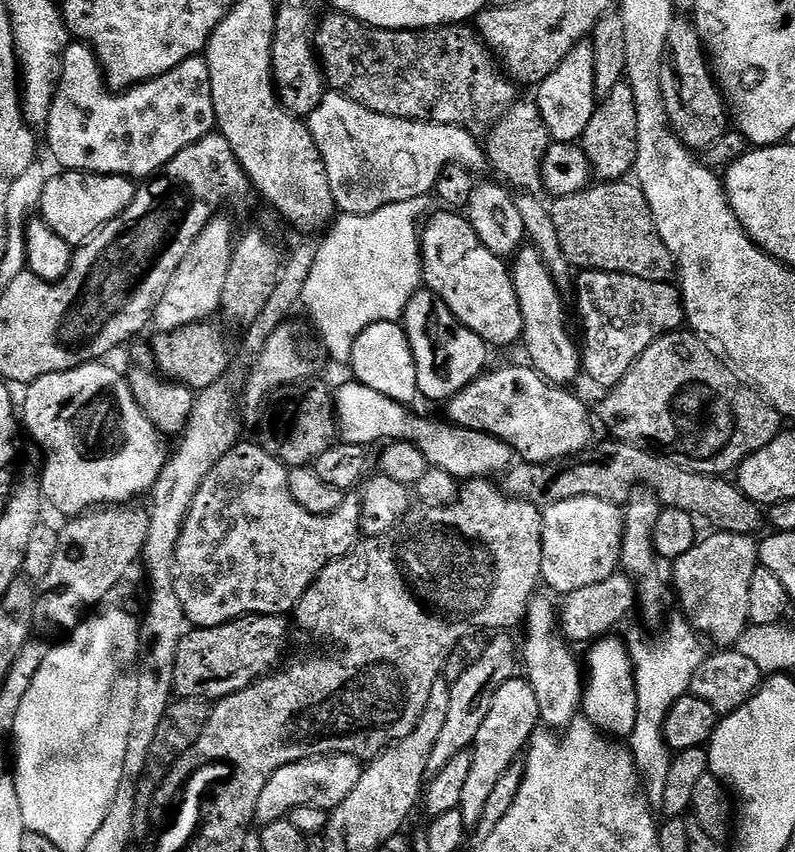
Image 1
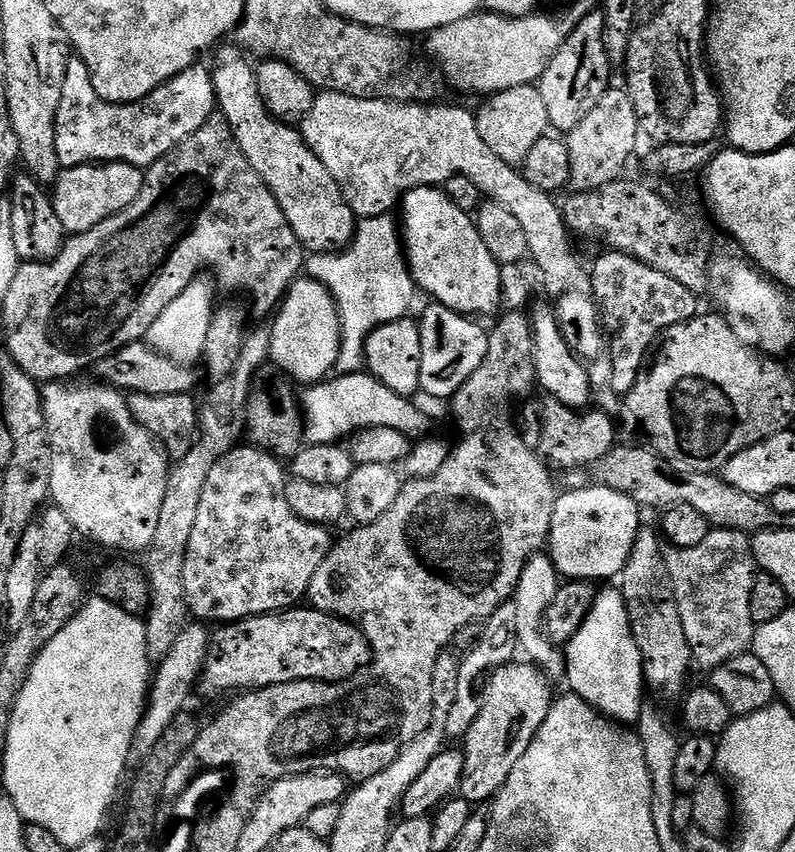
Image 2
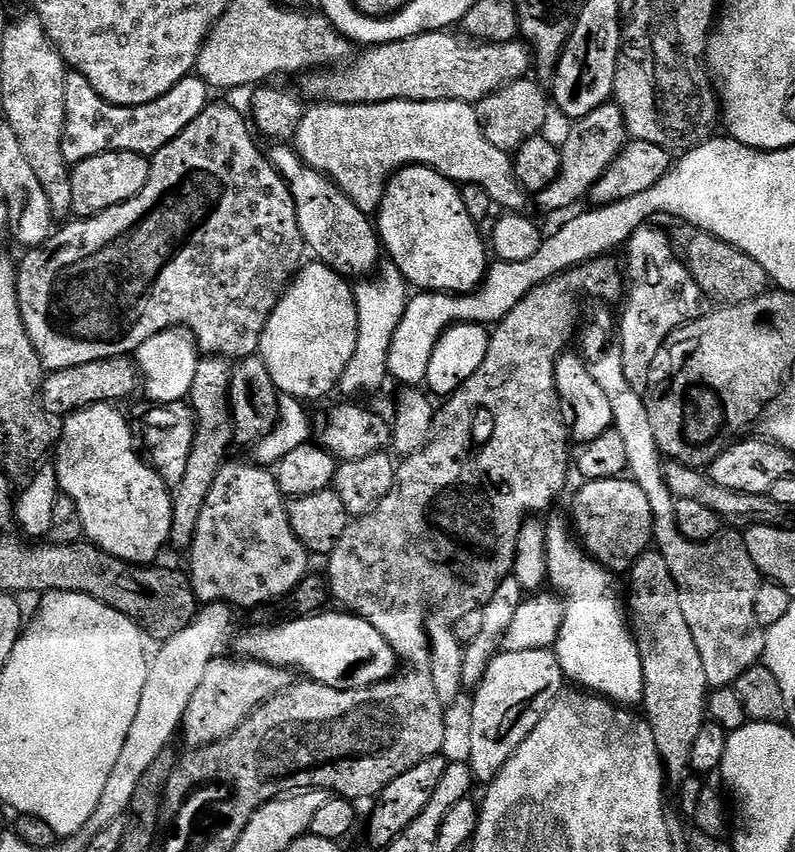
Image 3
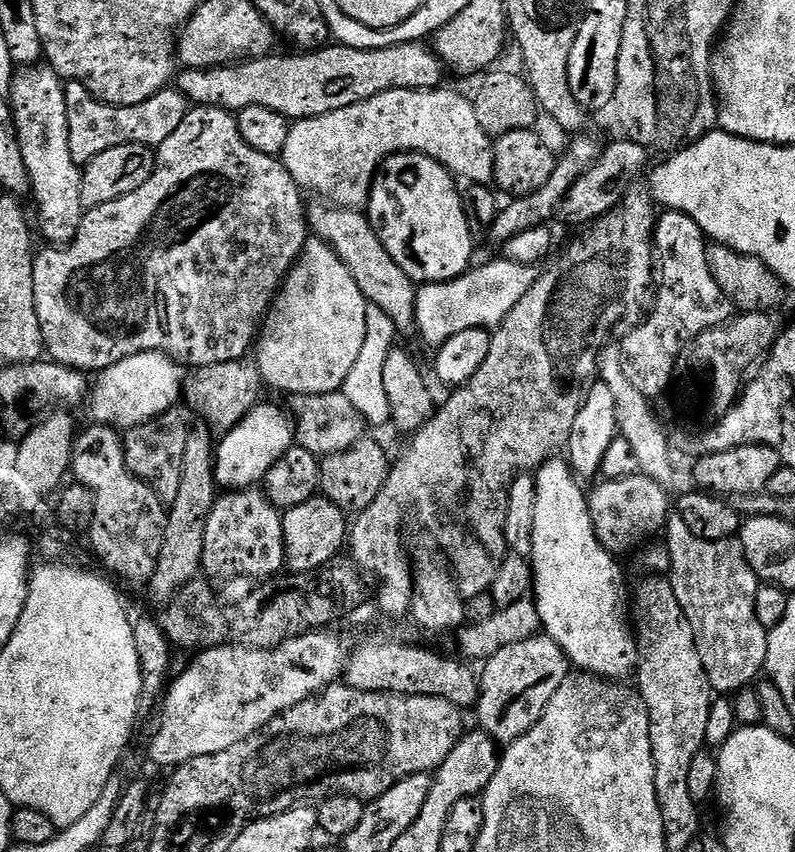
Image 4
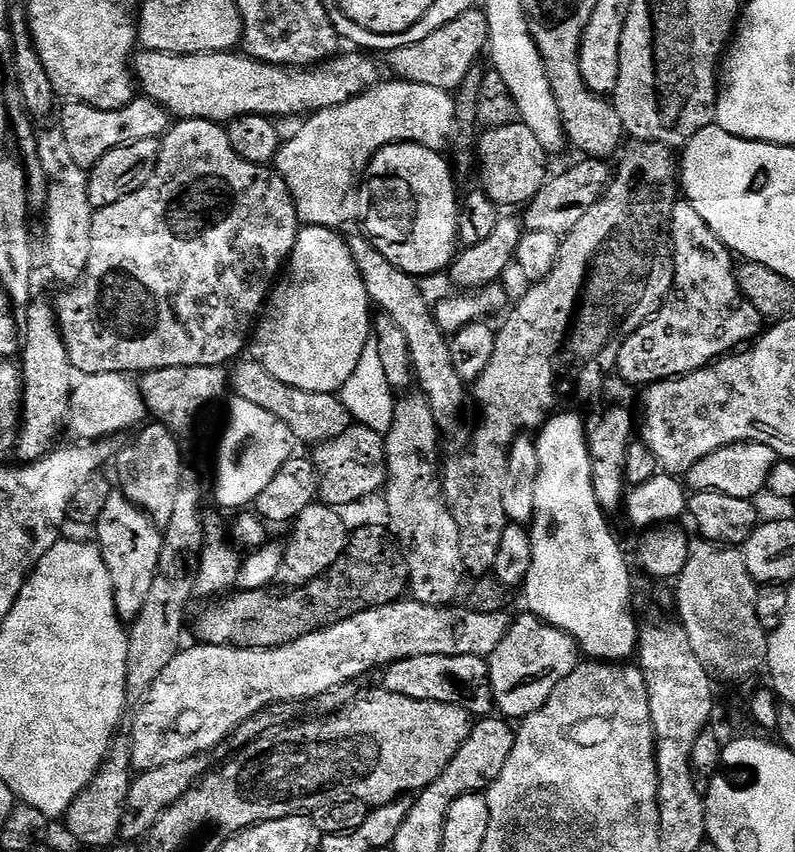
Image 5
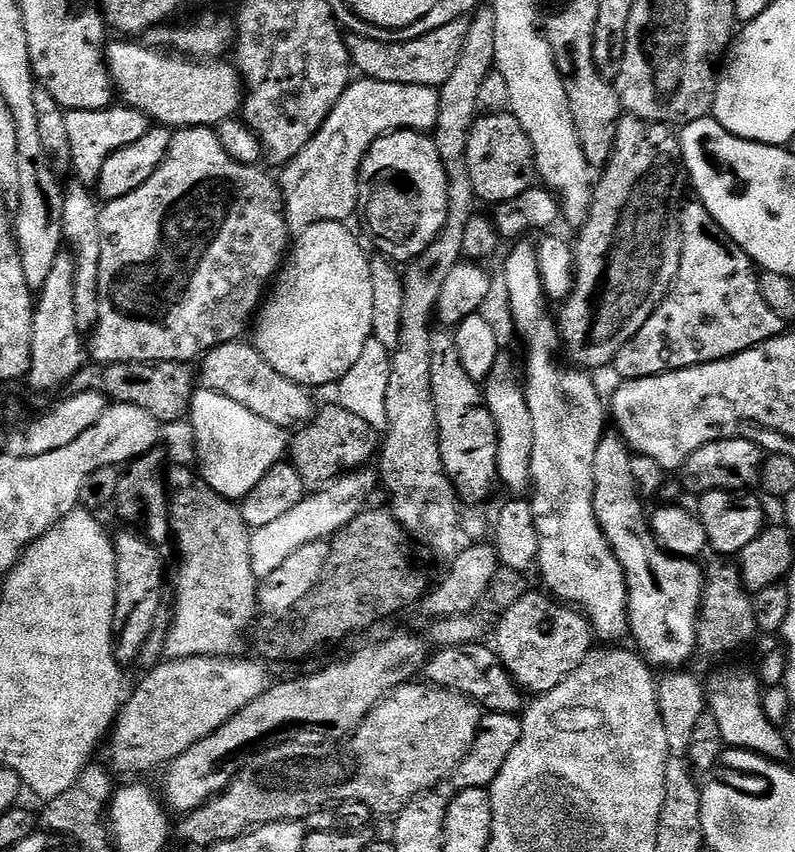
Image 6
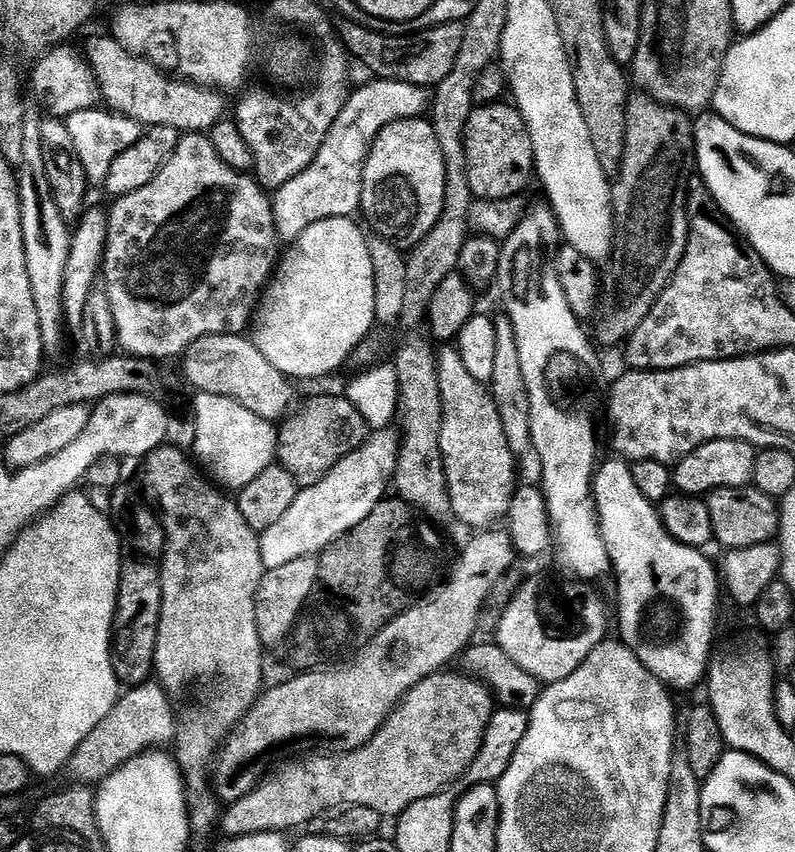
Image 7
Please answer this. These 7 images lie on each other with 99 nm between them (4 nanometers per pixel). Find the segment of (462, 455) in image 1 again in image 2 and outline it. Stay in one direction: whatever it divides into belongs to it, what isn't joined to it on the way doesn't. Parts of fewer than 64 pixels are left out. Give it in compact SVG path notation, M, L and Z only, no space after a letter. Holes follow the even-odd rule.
M361 370L345 376L336 374L319 384L303 389L299 395L305 421L316 423L317 444L335 444L351 437L362 428L389 428L409 438L420 438L428 428L428 416L409 397L394 394L390 386L378 382L367 371Z

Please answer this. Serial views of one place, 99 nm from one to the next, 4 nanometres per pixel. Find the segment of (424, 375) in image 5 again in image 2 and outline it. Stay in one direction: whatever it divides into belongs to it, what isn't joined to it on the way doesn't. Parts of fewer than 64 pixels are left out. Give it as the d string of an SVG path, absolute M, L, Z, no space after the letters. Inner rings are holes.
M231 47L219 49L219 52L221 51L220 65L215 65L212 81L216 87L219 115L228 119L228 125L232 133L236 135L236 141L242 154L246 154L246 162L250 162L250 166L254 166L262 182L266 182L278 206L282 206L282 214L286 214L286 222L290 222L290 230L294 230L298 242L305 250L312 254L327 254L347 248L352 243L352 239L356 237L358 217L350 210L338 182L334 182L334 174L330 174L330 170L322 166L314 150L310 150L299 127L283 124L281 120L275 120L270 115L258 94L258 82L253 61L239 47Z

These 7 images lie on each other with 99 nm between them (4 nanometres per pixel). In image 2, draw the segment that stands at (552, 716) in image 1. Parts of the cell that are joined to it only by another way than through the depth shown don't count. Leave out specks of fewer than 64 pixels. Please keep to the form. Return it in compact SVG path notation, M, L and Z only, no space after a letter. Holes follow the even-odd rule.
M537 554L531 556L522 570L522 578L516 587L514 603L518 606L518 622L516 623L516 644L518 652L527 663L541 668L553 681L563 681L566 676L566 656L546 631L548 611L558 594L562 577L556 571L551 555Z

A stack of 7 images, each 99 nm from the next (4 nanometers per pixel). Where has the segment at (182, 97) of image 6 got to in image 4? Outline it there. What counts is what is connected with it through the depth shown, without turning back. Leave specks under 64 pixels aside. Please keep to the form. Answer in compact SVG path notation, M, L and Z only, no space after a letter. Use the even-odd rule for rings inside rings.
M424 42L385 48L348 48L333 43L296 54L300 56L276 55L257 56L223 68L184 68L178 76L179 91L196 106L226 108L233 114L246 106L266 106L295 122L366 102L390 90L439 88L446 77L444 64Z

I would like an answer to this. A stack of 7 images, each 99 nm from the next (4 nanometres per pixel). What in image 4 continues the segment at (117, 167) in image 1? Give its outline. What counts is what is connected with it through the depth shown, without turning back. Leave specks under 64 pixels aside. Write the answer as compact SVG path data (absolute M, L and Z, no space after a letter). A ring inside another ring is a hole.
M65 83L66 118L70 121L70 158L81 166L89 164L102 150L110 150L114 146L127 144L145 144L147 148L157 149L178 126L182 126L182 118L186 118L190 102L183 92L175 87L163 88L154 98L146 98L146 102L138 102L138 106L114 106L103 104L94 98L86 86Z

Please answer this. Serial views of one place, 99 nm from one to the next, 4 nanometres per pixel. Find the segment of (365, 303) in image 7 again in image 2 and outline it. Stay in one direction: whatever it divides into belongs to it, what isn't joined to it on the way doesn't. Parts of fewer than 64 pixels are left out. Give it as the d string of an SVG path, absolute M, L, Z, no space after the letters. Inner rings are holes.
M311 278L296 279L281 300L270 327L271 363L276 363L289 381L311 386L333 375L340 353L340 311L336 309L335 298L322 282Z

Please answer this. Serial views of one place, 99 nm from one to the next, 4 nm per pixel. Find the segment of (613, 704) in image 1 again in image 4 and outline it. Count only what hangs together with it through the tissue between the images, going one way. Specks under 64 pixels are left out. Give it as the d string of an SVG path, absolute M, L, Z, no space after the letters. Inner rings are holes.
M560 459L548 460L535 473L534 550L530 559L536 609L543 631L551 640L558 642L560 649L579 671L620 682L635 673L638 663L630 608L627 603L624 605L624 572L616 561L619 559L604 549L594 530L588 509L588 496L580 489L581 481L570 467L569 461Z

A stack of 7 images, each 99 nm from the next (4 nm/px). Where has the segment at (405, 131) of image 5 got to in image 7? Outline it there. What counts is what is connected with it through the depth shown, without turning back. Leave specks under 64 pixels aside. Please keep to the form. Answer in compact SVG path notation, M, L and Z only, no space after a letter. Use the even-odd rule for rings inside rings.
M379 78L364 84L353 91L344 104L342 114L330 126L330 134L326 134L326 142L322 142L322 150L298 174L298 178L290 178L286 186L275 189L272 209L276 234L281 241L291 242L304 233L314 222L322 222L326 218L355 217L360 212L362 198L362 174L368 150L378 138L378 134L390 122L395 120L411 120L425 111L430 96L427 91L410 82L394 82Z

